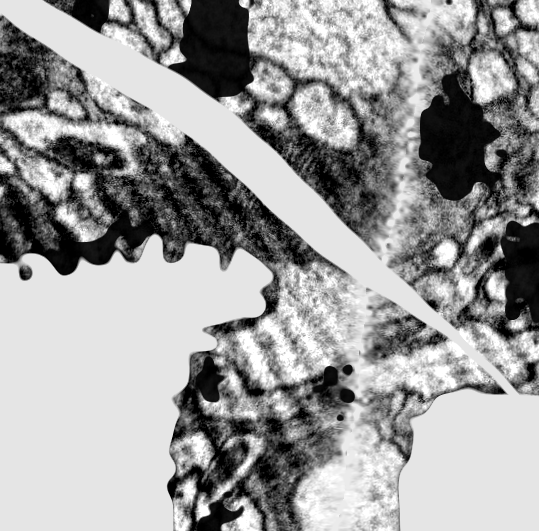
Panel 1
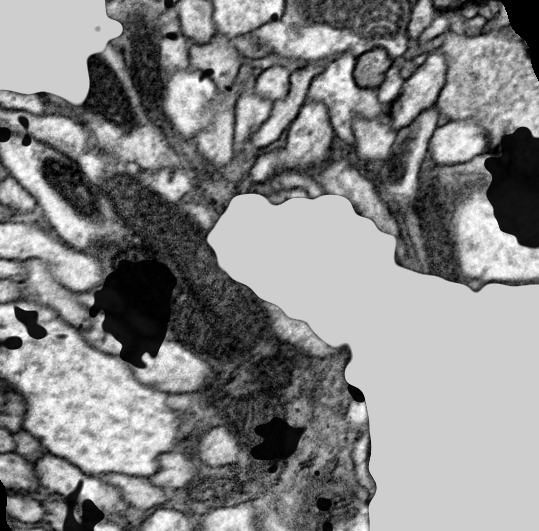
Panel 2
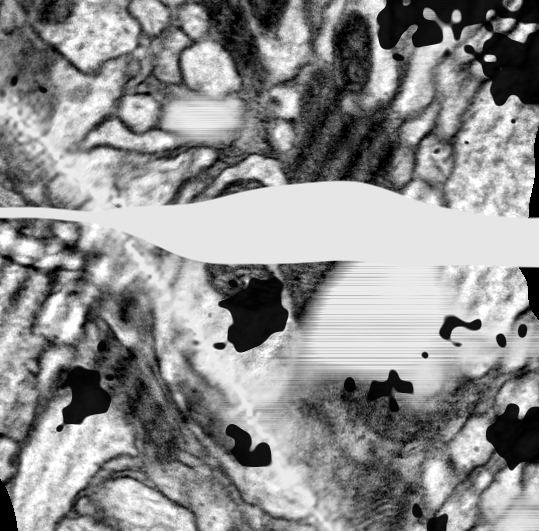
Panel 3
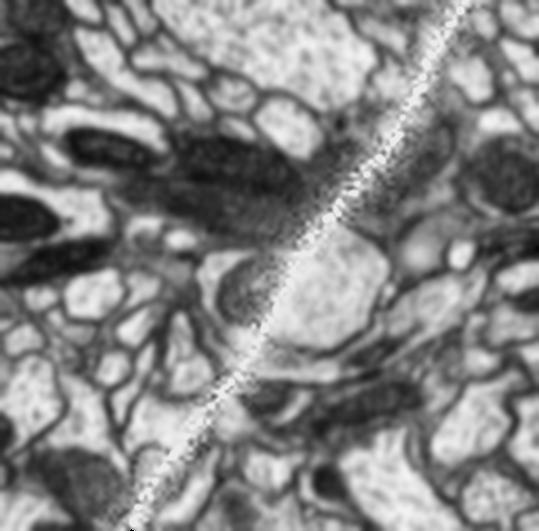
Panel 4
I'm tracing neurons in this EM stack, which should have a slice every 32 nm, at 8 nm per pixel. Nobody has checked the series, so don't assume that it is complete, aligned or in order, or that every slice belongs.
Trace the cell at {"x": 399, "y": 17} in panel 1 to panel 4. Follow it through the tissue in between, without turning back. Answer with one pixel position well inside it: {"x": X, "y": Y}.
{"x": 384, "y": 34}

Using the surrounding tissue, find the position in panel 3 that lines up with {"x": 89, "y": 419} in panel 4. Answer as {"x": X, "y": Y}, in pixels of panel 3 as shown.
{"x": 86, "y": 105}

